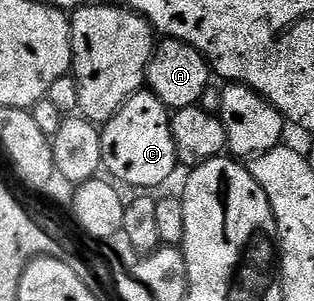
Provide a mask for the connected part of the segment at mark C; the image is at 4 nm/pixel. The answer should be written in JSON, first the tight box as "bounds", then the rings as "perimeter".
{"bounds":[101,90,179,190],"perimeter":[[[142,90],[127,98],[127,102],[115,115],[101,128],[101,145],[103,146],[103,158],[101,159],[104,171],[114,181],[122,185],[130,184],[133,190],[153,190],[160,184],[165,184],[173,176],[173,171],[179,168],[177,151],[175,150],[175,138],[171,134],[171,110],[154,92]]]}

